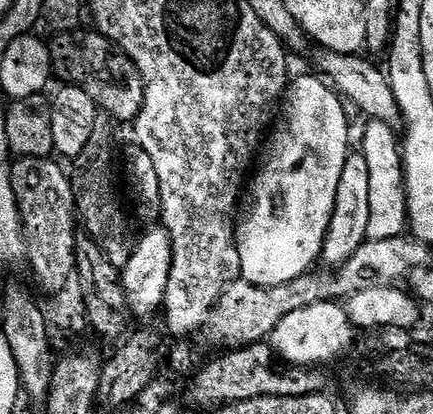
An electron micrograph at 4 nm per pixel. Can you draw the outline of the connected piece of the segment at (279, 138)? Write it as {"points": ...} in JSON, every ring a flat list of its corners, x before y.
{"points":[[298,77,289,82,280,101,282,114,274,130,273,125,269,130,264,145,266,158,258,174,257,169,253,174,254,182,253,177,249,182,250,206,246,218,237,222,236,244,241,280,253,285,299,280,301,273,321,254,326,230,330,228,340,175,351,148,350,125,346,122,347,106,343,98,318,77]]}

